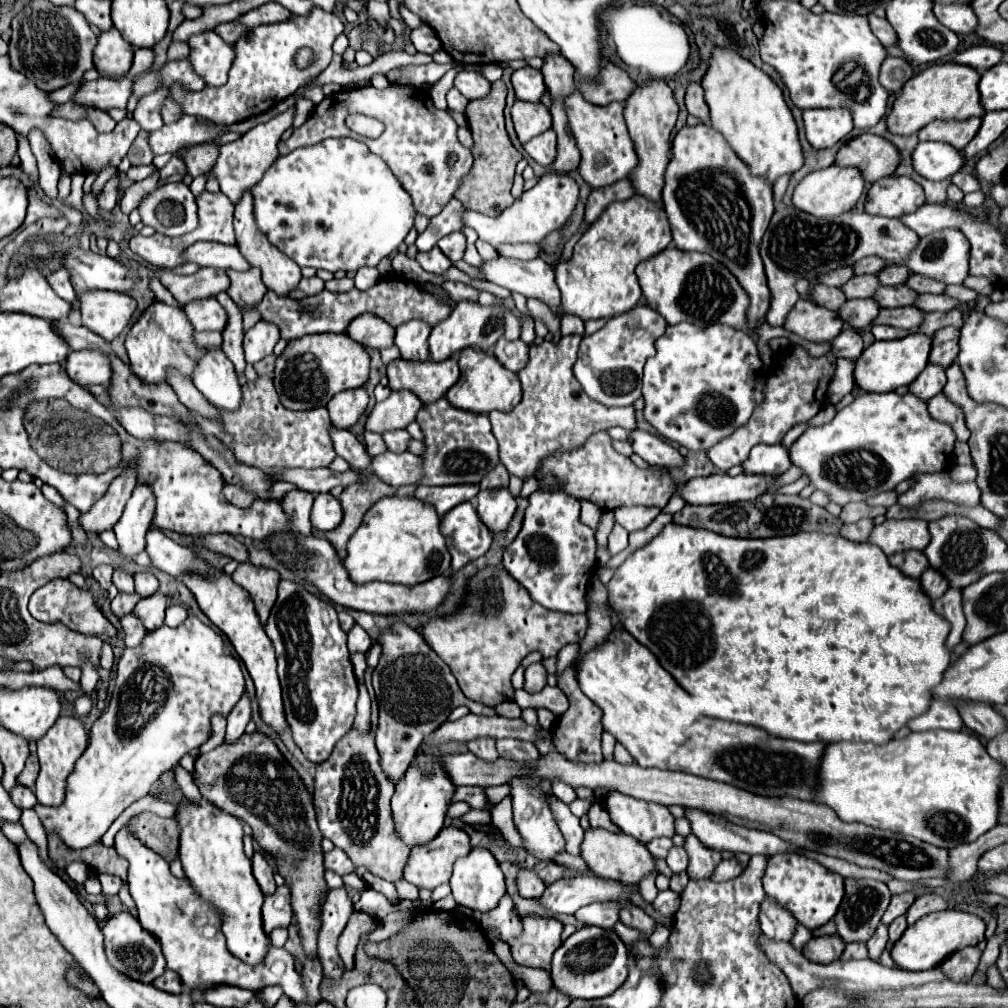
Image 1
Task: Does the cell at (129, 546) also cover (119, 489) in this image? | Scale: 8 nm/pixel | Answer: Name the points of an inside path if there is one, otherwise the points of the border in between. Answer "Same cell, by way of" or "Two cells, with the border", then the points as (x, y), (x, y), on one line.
Two cells, with the border (113, 529), (114, 524), (122, 517), (124, 508), (132, 497), (132, 492), (137, 483)

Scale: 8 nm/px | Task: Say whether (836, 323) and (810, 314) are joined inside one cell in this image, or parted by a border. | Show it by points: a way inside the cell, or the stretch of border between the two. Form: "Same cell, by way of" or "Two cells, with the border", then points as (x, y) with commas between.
Same cell, by way of (824, 319)

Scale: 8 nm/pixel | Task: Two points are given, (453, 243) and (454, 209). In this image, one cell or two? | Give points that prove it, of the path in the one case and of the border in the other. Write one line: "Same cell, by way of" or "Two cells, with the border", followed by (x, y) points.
Two cells, with the border (438, 245), (439, 241), (442, 238), (444, 238), (444, 236), (447, 236), (448, 234), (457, 231), (462, 231)

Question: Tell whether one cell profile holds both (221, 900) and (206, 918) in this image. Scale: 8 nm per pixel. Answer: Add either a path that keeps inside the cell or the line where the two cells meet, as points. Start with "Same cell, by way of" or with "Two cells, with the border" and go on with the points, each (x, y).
Two cells, with the border (186, 877), (190, 880), (196, 892), (221, 915), (221, 929), (226, 937), (230, 954), (248, 964), (256, 965), (264, 959), (271, 945)

